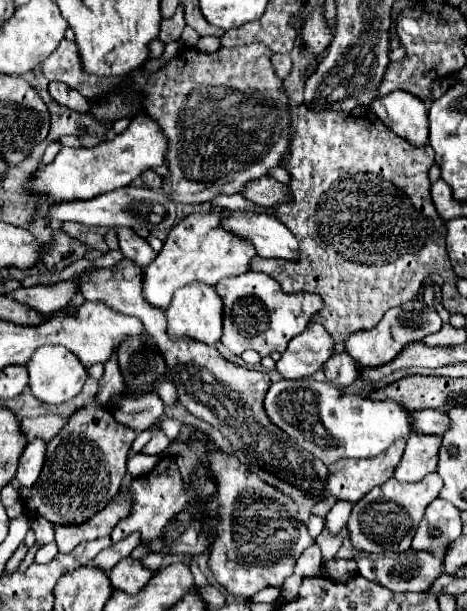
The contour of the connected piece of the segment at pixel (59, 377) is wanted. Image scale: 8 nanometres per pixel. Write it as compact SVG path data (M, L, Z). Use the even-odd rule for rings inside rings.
M42 346L42 348L38 348L38 352L32 354L26 368L31 393L38 400L48 402L48 404L62 404L62 402L74 398L82 390L84 380L88 378L88 372L82 366L82 362L68 348L58 348L58 346Z

